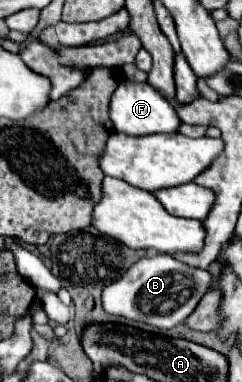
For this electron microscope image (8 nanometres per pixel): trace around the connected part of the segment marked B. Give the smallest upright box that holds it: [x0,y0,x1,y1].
[103,253,213,329]

